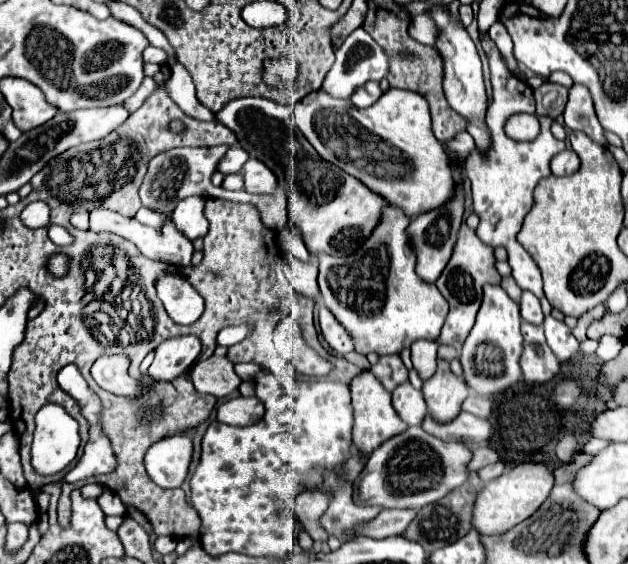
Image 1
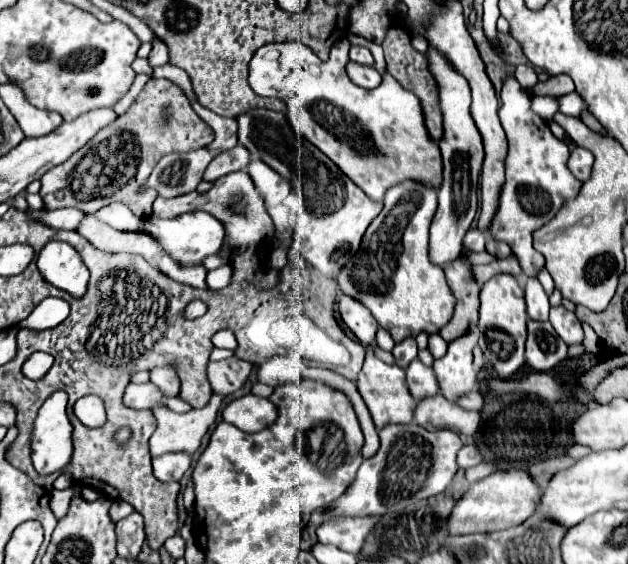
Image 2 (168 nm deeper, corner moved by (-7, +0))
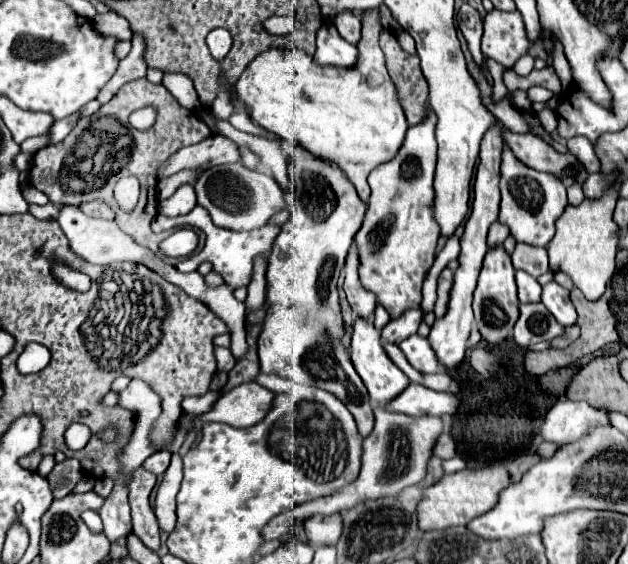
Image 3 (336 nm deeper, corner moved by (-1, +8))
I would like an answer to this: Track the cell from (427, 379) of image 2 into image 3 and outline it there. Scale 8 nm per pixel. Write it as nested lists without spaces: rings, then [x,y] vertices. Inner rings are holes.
[[[409,336],[409,340],[403,340],[401,342],[401,350],[403,354],[407,356],[409,364],[421,372],[421,374],[433,374],[433,372],[439,372],[441,370],[441,364],[433,352],[433,348],[429,346],[427,338],[421,338],[421,336]]]

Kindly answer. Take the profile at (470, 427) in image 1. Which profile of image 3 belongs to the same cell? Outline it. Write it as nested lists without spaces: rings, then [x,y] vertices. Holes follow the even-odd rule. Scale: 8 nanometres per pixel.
[[[409,384],[393,404],[389,404],[389,412],[401,412],[407,416],[453,416],[459,408],[459,398],[445,392],[429,390],[421,384]]]

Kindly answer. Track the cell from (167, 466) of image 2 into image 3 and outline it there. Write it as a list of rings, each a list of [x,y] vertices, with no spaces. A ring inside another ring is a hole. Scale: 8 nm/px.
[[[161,450],[161,452],[155,452],[153,456],[149,456],[145,462],[143,462],[143,468],[147,468],[149,472],[157,474],[157,476],[163,476],[167,466],[171,462],[171,452],[167,450]]]

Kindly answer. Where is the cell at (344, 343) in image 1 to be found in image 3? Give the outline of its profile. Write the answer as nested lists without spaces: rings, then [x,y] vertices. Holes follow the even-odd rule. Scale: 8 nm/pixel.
[[[351,246],[349,256],[347,256],[347,264],[345,264],[345,282],[343,282],[343,290],[347,294],[347,300],[351,304],[353,316],[357,318],[369,318],[375,312],[375,296],[371,292],[367,292],[357,276],[357,250],[355,246]]]

